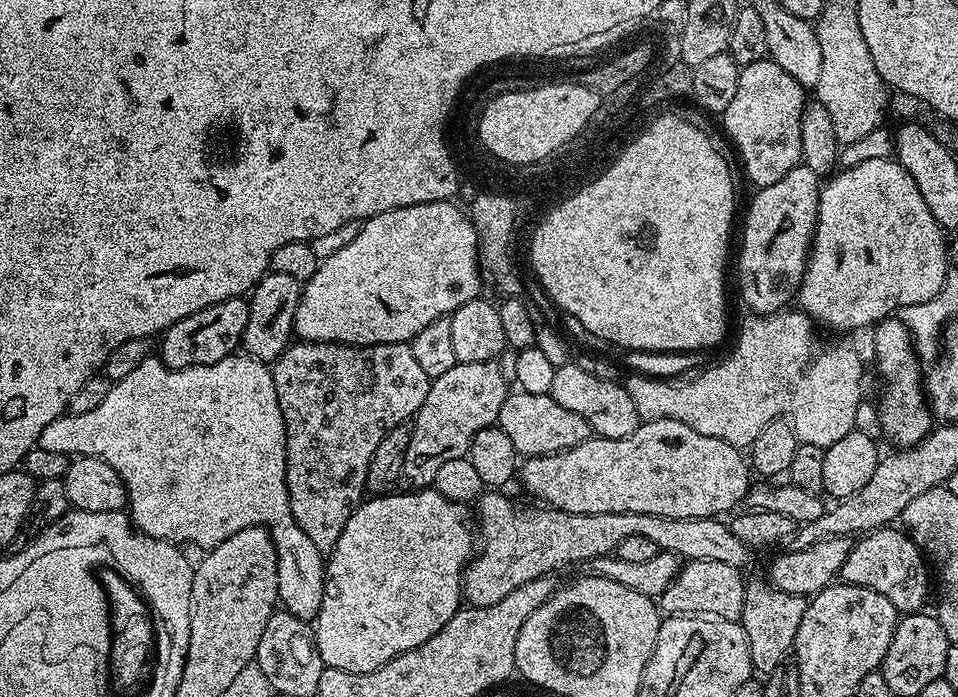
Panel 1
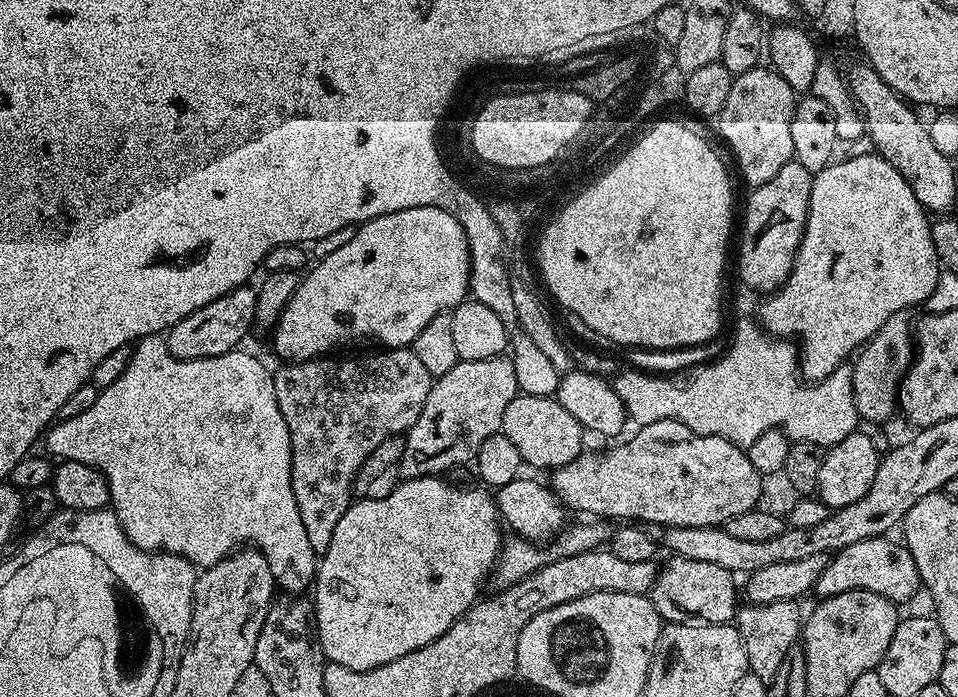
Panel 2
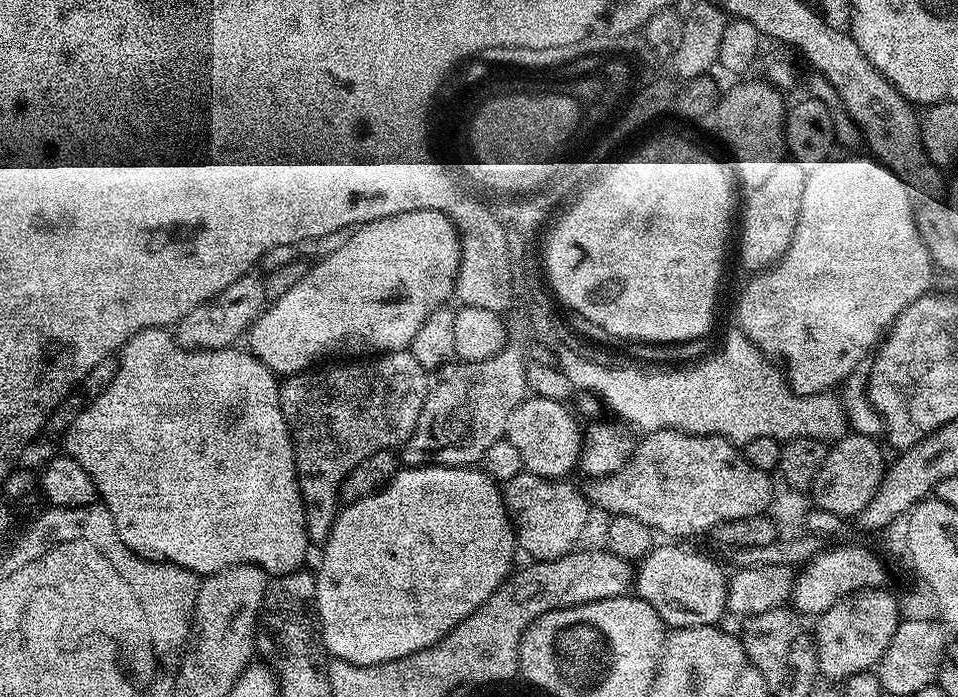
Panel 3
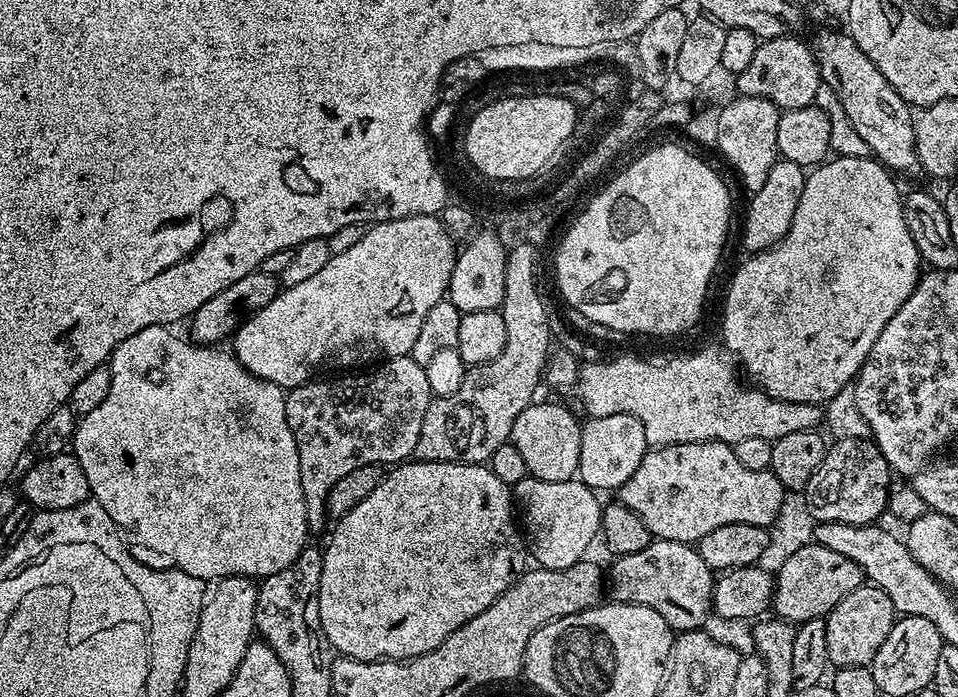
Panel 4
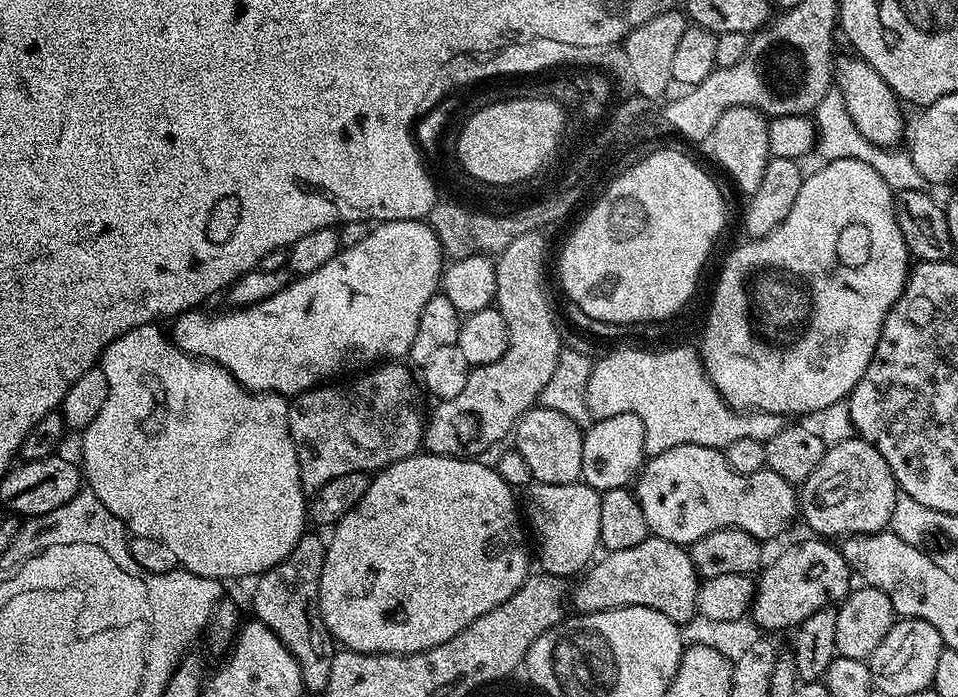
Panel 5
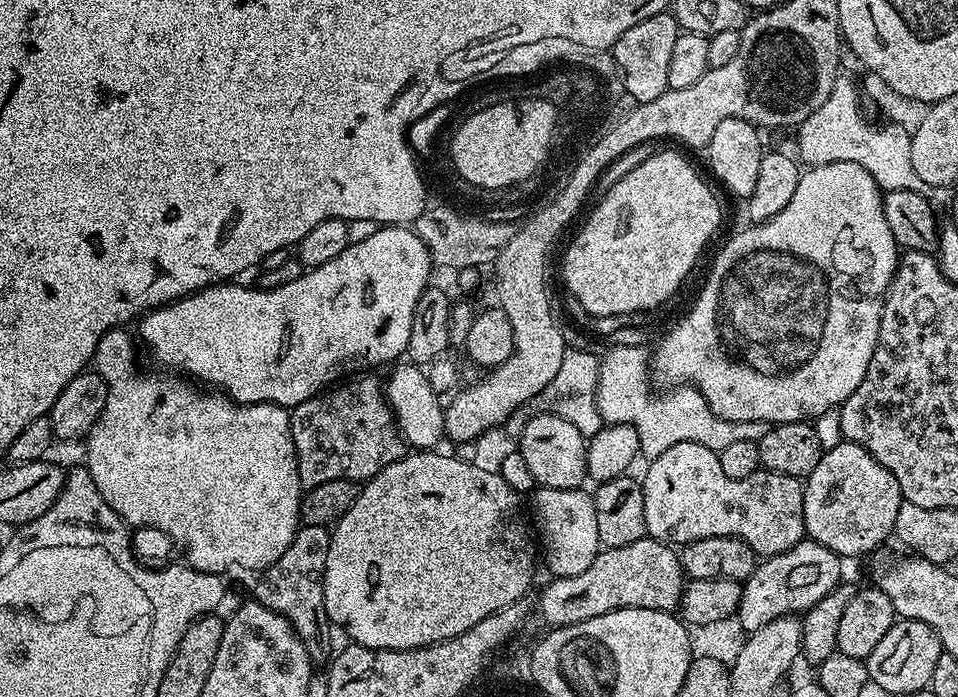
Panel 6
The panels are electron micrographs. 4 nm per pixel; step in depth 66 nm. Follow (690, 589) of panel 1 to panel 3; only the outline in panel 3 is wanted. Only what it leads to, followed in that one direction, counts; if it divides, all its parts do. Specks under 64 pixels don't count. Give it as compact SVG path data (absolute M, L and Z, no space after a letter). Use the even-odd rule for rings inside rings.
M664 542L646 554L639 561L634 572L634 592L640 599L647 602L649 606L660 616L669 629L674 628L702 628L705 626L716 626L721 623L720 619L726 616L728 603L729 573L724 573L724 568L716 560L711 560L704 552L695 552L692 548L683 548L680 542Z

